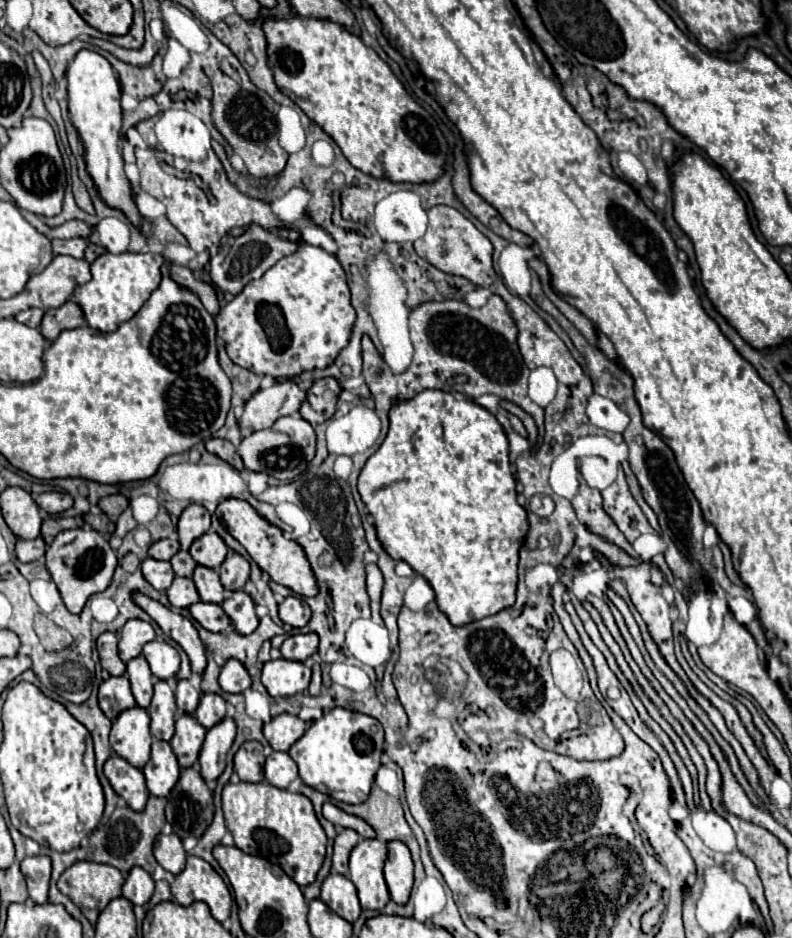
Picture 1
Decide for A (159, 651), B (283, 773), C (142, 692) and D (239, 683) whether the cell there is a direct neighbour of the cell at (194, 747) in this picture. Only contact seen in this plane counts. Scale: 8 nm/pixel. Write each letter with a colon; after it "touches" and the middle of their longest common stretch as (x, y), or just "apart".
A: apart
B: apart
C: apart
D: apart

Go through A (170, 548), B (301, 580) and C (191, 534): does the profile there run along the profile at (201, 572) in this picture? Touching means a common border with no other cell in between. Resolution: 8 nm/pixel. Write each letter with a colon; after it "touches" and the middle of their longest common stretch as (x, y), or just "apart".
A: apart
B: apart
C: apart

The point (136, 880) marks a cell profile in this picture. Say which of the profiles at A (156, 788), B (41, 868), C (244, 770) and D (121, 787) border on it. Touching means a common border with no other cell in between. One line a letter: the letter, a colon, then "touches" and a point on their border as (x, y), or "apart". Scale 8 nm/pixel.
A: apart
B: apart
C: apart
D: apart

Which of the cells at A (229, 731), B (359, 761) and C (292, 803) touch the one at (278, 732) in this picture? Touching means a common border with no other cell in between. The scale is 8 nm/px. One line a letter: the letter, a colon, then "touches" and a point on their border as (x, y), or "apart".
A: apart
B: touches (299, 738)
C: apart

